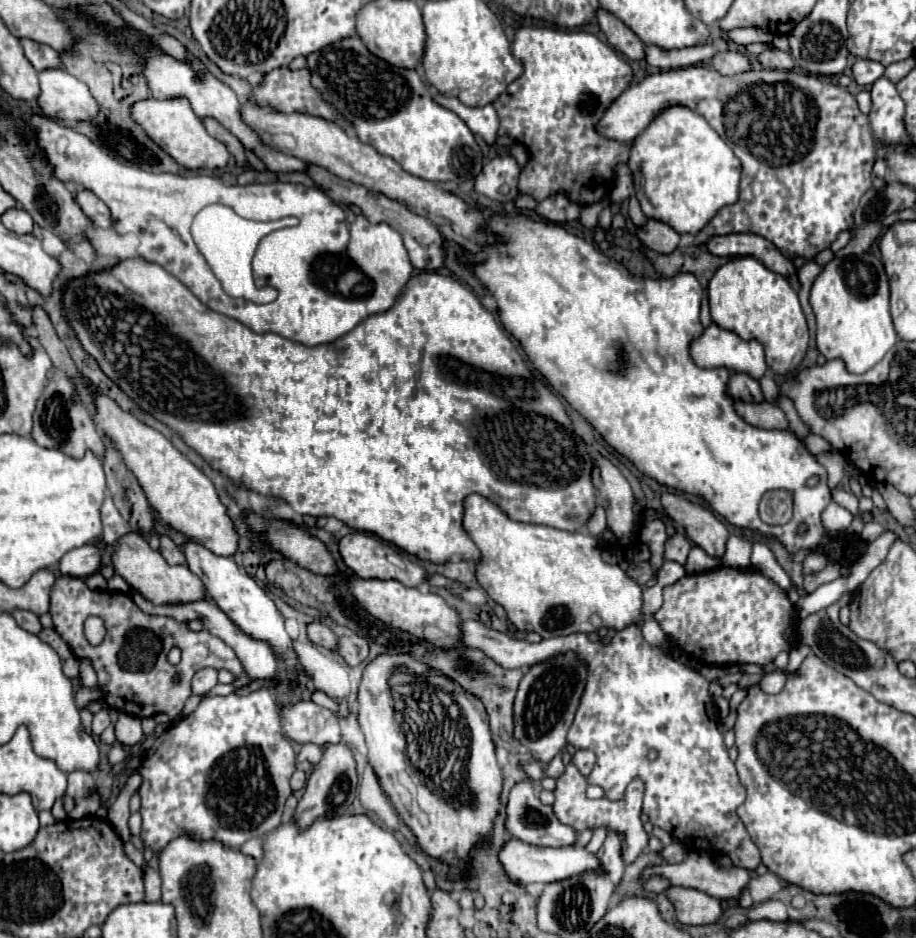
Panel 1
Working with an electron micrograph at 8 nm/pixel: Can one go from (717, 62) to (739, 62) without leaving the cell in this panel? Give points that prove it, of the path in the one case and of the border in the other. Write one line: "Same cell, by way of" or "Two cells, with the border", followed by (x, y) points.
Same cell, by way of (728, 60)

